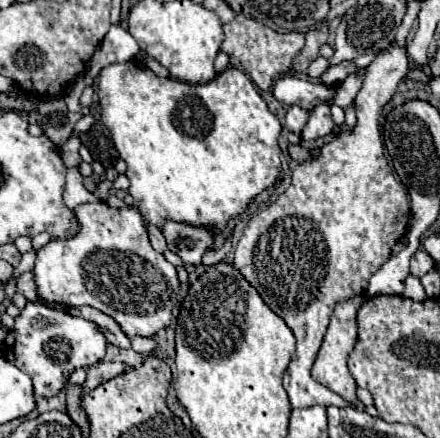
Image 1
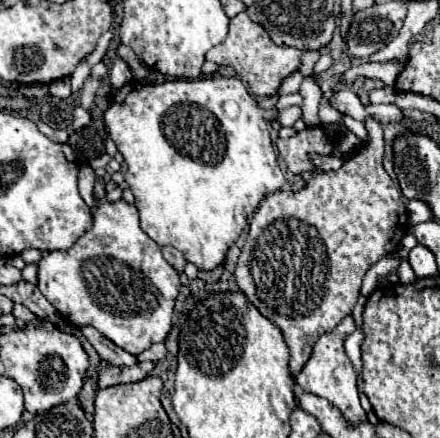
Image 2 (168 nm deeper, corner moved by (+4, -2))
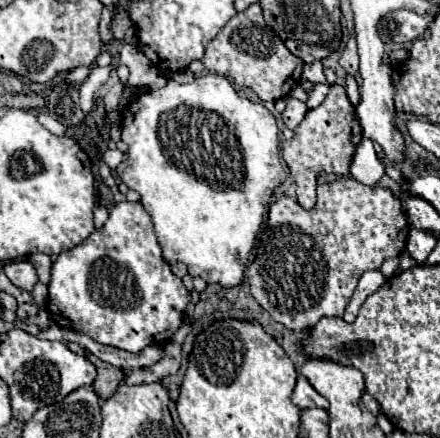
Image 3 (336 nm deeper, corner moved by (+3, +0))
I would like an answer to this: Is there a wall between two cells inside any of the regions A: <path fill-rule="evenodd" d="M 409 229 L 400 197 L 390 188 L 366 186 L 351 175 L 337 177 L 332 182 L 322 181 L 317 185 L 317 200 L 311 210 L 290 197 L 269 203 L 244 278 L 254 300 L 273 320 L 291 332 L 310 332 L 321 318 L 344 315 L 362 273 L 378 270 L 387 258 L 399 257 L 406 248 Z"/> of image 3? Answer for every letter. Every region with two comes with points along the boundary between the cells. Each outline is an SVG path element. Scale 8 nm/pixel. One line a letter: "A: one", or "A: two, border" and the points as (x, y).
A: one

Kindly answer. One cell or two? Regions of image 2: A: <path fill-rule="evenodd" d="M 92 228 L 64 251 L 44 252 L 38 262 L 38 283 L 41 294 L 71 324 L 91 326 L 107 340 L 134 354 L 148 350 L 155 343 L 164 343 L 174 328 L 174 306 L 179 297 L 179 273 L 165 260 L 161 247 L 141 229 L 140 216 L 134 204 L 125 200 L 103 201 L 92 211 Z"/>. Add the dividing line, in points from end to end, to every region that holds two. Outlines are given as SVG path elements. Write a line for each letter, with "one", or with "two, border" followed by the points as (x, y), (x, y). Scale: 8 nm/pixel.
A: one

